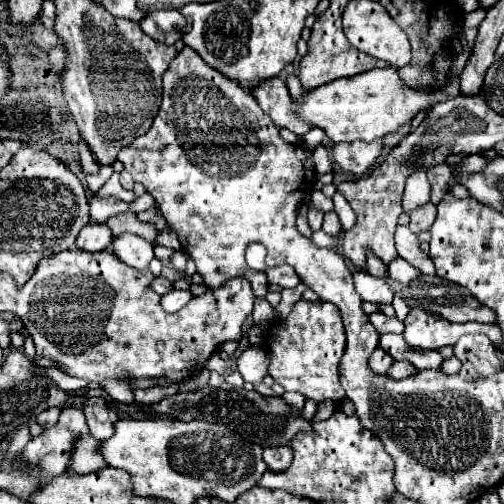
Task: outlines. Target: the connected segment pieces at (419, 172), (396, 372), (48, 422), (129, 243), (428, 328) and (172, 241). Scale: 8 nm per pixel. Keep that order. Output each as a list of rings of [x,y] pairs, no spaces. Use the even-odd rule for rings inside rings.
[[[413,168],[411,176],[407,178],[407,184],[405,184],[403,208],[405,208],[405,212],[409,212],[427,202],[429,202],[429,182],[425,178],[425,168]]]
[[[395,362],[391,366],[391,370],[387,372],[391,378],[407,378],[407,376],[415,376],[419,370],[415,370],[415,366],[411,366],[411,362]]]
[[[59,408],[45,410],[45,412],[41,412],[41,414],[39,414],[37,424],[41,424],[41,426],[47,430],[47,428],[51,428],[51,426],[53,426],[53,424],[59,420],[59,414],[61,414],[61,410],[59,410]]]
[[[121,234],[113,240],[113,254],[135,270],[145,270],[153,258],[153,244],[135,234]]]
[[[421,306],[411,308],[411,312],[405,318],[405,340],[411,346],[433,346],[441,348],[447,344],[455,344],[463,334],[485,334],[493,344],[502,343],[502,332],[495,324],[479,324],[479,322],[467,322],[467,324],[451,324],[443,318],[437,318],[423,310]]]
[[[170,228],[165,229],[156,237],[158,244],[173,248],[175,251],[182,250],[182,245],[178,239],[177,234]]]

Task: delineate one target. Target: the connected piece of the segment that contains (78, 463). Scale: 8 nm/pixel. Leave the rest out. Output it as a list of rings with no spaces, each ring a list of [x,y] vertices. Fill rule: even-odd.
[[[83,434],[79,440],[75,440],[75,450],[71,454],[71,462],[69,468],[71,472],[77,474],[91,474],[99,468],[107,468],[107,462],[103,462],[103,458],[99,458],[99,442],[93,434]]]

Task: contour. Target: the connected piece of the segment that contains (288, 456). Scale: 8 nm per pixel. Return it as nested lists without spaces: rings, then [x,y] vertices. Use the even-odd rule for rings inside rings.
[[[271,446],[271,448],[265,448],[263,458],[265,458],[269,470],[281,472],[281,470],[285,470],[291,464],[293,448],[291,446]]]

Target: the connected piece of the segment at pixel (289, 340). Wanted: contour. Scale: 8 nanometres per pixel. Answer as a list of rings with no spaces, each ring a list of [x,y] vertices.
[[[299,300],[289,318],[271,324],[265,344],[269,346],[267,352],[271,358],[269,374],[285,390],[301,392],[305,398],[315,402],[341,402],[345,398],[343,386],[339,382],[339,362],[345,350],[345,334],[341,314],[335,304],[321,300]]]

